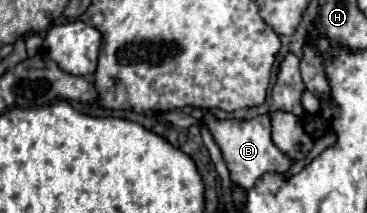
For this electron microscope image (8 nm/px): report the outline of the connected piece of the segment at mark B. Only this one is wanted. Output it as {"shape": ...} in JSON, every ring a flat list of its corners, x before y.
{"shape":[[163,112,161,118,165,118,167,122,173,122,173,126,177,126,177,128,191,128,193,124,205,124,223,154,223,160,231,172,233,184,237,184,237,186,251,188,257,184,261,174,287,172,295,164,293,158,289,158,285,152,275,148,275,142,271,140,271,118,267,114,259,114,251,120,237,120,237,118,219,120,213,114,205,114,203,120,197,122,193,116,185,114,185,112]]}

